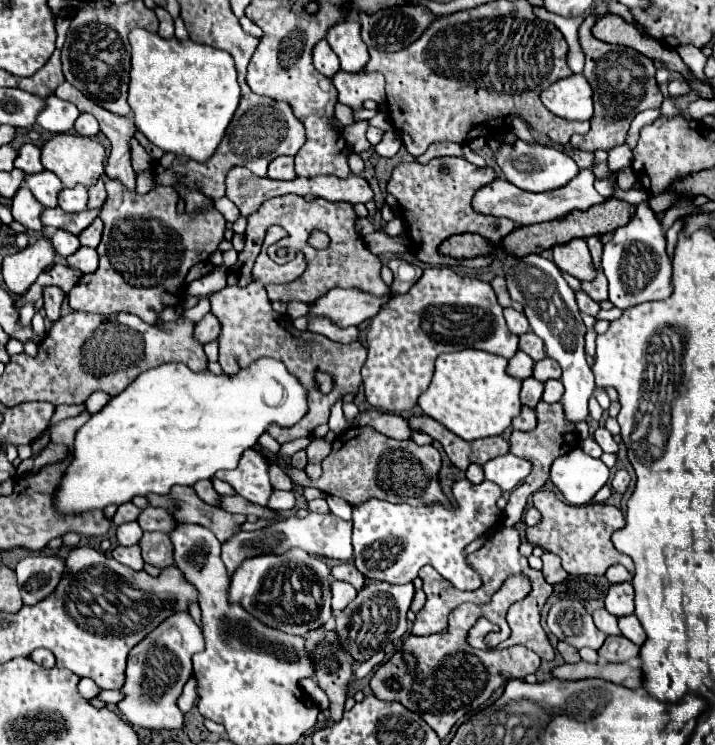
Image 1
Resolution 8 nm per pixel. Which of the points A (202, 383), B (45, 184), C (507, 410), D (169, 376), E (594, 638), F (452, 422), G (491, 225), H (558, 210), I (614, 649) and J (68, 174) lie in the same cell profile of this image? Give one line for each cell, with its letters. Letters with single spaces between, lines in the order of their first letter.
A D
B
C F
E
G
H
I
J

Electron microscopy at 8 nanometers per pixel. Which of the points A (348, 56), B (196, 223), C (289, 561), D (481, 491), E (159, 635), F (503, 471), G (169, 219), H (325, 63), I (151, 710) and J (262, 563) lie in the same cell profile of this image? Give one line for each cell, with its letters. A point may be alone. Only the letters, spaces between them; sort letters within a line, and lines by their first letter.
A
B G
C J
D
E I
F
H

